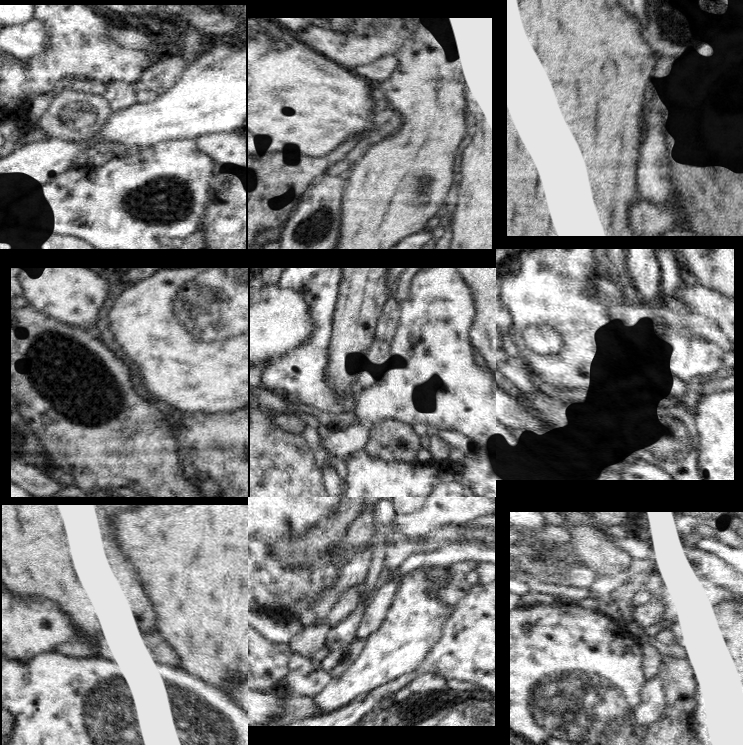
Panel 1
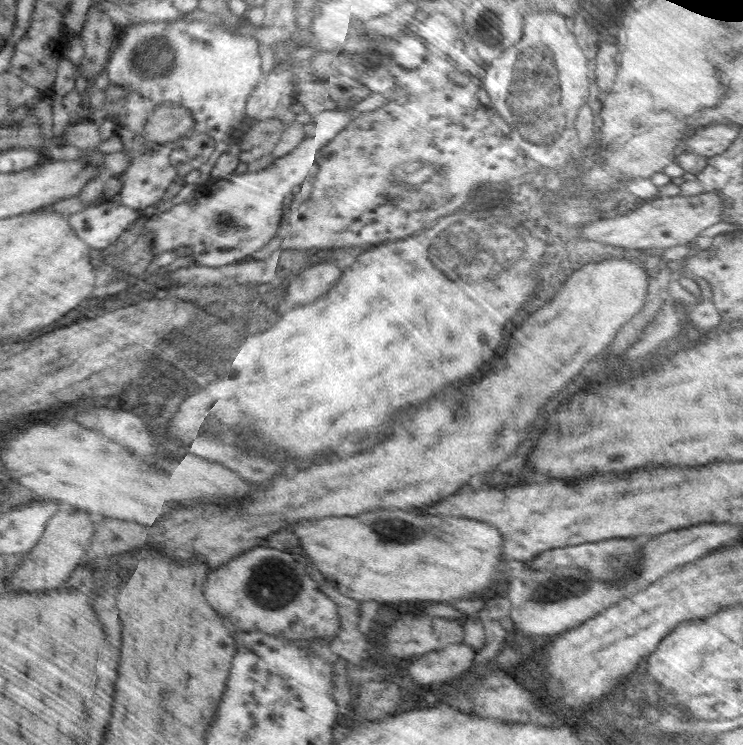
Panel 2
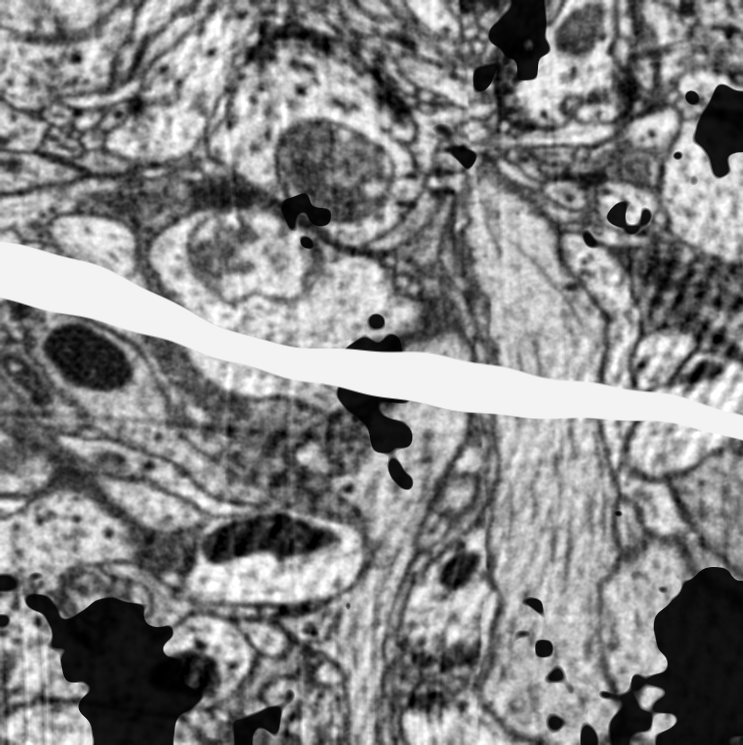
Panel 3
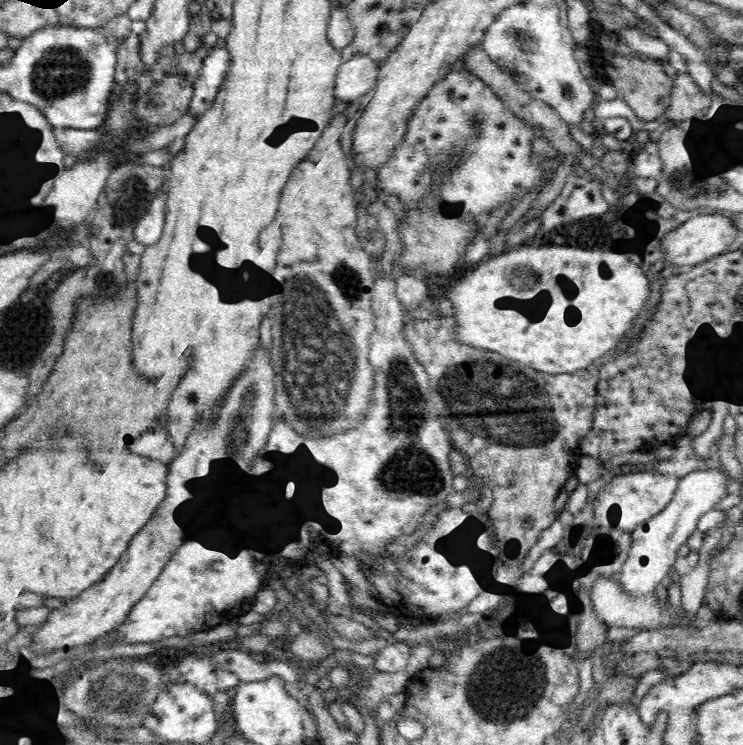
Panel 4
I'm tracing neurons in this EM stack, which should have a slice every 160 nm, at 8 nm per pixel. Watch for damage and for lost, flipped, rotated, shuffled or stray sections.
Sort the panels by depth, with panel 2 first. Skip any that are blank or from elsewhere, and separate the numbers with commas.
2, 3, 1, 4

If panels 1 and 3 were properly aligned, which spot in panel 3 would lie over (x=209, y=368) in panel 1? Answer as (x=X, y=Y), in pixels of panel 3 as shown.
(x=225, y=320)

